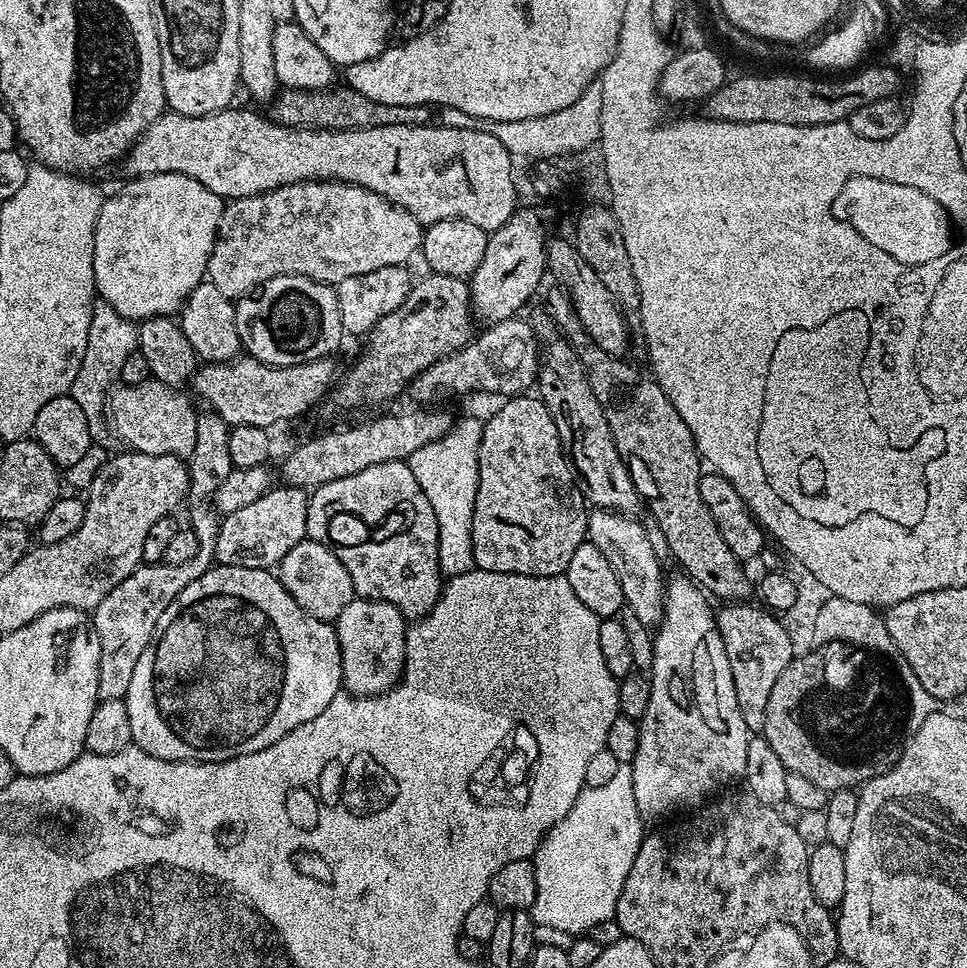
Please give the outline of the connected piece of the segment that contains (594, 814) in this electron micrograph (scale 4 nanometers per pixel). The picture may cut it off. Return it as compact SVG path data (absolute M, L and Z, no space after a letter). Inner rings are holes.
M620 764L618 766L618 774L614 774L614 779L611 782L606 782L602 786L594 786L593 788L584 787L578 794L574 806L570 806L566 816L544 835L544 841L536 848L536 855L531 859L534 866L534 882L536 883L534 902L530 909L533 925L540 927L541 924L542 927L553 928L556 932L569 932L569 937L575 938L581 934L591 933L592 928L598 926L598 922L606 922L613 919L618 906L618 894L622 894L622 886L626 882L626 874L630 874L630 866L634 866L634 858L638 858L638 846L644 841L646 835L644 824L646 825L645 817L640 815L638 802L634 802L634 778L632 777L631 764Z

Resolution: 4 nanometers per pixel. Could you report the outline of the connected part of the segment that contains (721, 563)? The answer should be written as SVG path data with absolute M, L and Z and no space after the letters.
M555 290L548 296L547 315L559 328L561 336L575 350L586 370L586 382L606 414L616 449L626 457L628 473L641 501L652 511L672 556L681 564L688 579L699 584L709 597L721 596L724 602L744 602L753 595L754 584L744 573L745 565L733 554L722 538L710 510L698 494L702 475L702 457L690 434L690 426L682 422L682 414L674 410L670 398L651 375L639 372L623 359L606 354L580 322L567 292Z

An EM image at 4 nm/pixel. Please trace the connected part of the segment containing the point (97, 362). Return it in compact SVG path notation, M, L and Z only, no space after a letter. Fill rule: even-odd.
M97 299L92 305L90 314L90 334L86 338L86 354L82 358L82 366L78 370L78 378L74 378L71 395L78 406L82 406L82 414L90 422L90 434L93 441L104 442L110 436L106 427L106 405L114 385L120 379L120 371L126 358L137 349L138 328L133 321L122 318L114 306L105 300Z

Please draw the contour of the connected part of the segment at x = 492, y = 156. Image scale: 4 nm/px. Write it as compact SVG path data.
M229 106L221 112L205 116L183 116L171 110L165 111L136 140L122 167L132 178L159 172L186 174L228 202L257 196L287 184L322 180L335 180L337 184L357 184L406 210L421 226L458 218L474 222L474 226L489 234L497 232L518 211L516 180L512 177L514 158L506 146L498 142L498 138L485 132L454 130L432 122L350 130L288 128L284 124L277 124L267 115L259 116L256 112L236 107Z

